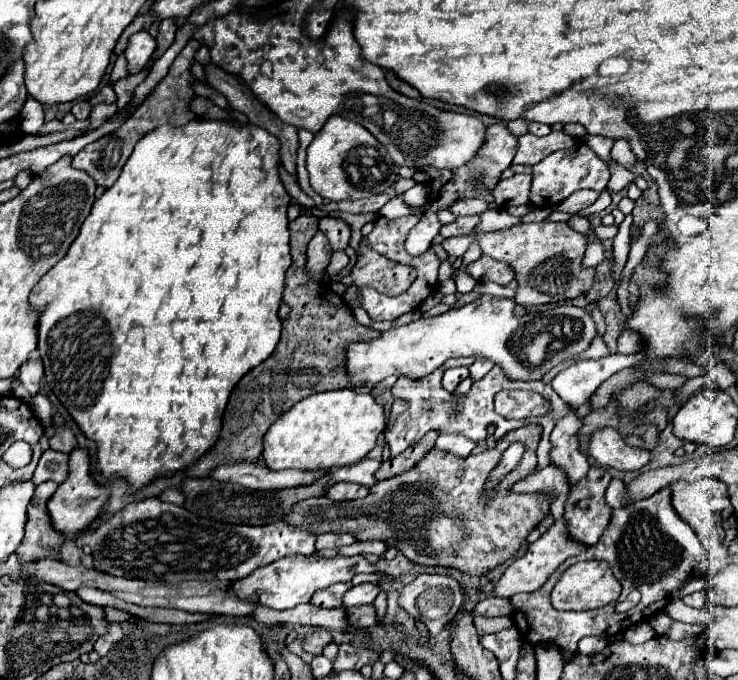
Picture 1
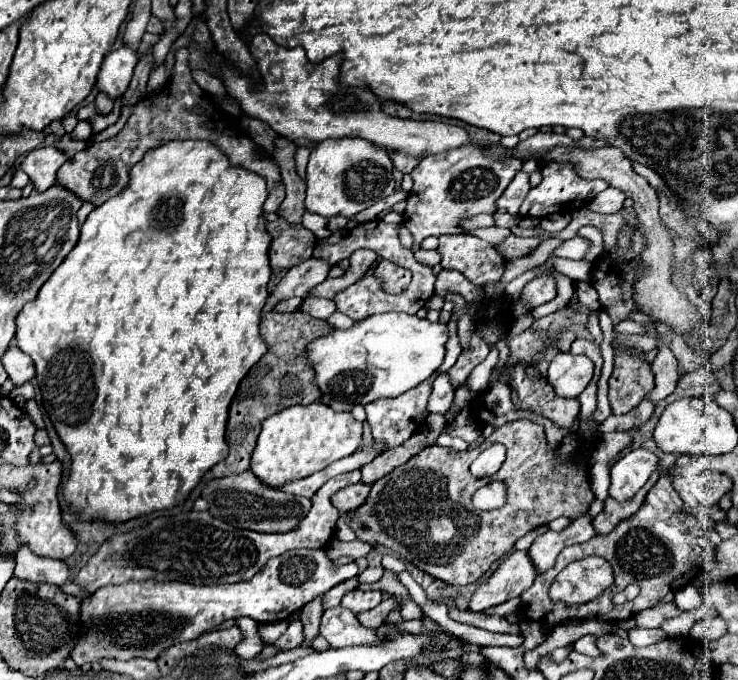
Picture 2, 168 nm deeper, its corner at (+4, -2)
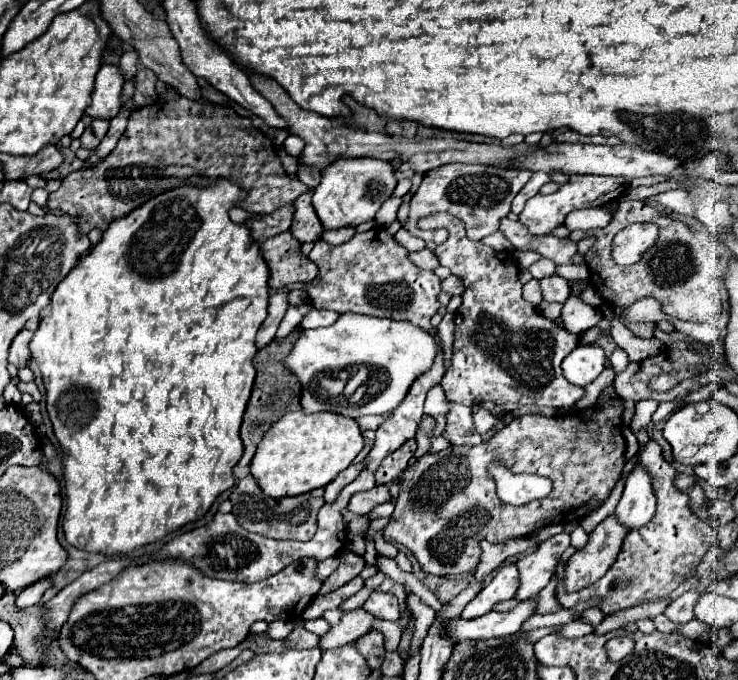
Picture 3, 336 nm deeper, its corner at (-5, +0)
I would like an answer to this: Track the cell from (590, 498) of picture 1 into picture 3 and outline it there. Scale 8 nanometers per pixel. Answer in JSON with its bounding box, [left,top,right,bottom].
[514,533,570,601]

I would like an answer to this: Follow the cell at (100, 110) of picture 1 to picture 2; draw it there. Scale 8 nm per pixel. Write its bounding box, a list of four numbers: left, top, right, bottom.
[71,121,93,141]

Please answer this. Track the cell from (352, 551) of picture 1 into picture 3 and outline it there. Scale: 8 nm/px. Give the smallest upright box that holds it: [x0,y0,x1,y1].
[316,555,340,581]

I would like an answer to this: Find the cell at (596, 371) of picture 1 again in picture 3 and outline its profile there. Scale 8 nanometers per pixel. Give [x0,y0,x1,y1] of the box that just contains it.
[562,343,606,387]

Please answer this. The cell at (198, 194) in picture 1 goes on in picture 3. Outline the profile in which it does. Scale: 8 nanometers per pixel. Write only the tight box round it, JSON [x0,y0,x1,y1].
[30,183,268,555]

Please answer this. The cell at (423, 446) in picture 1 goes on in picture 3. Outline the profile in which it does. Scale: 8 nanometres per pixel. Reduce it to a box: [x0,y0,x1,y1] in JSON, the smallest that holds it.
[376,439,416,485]

